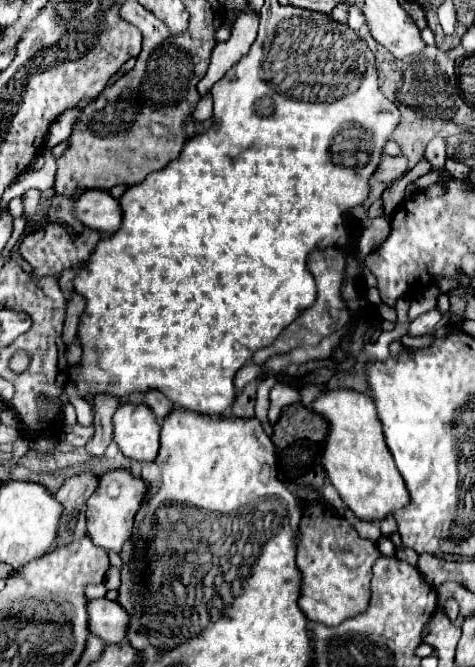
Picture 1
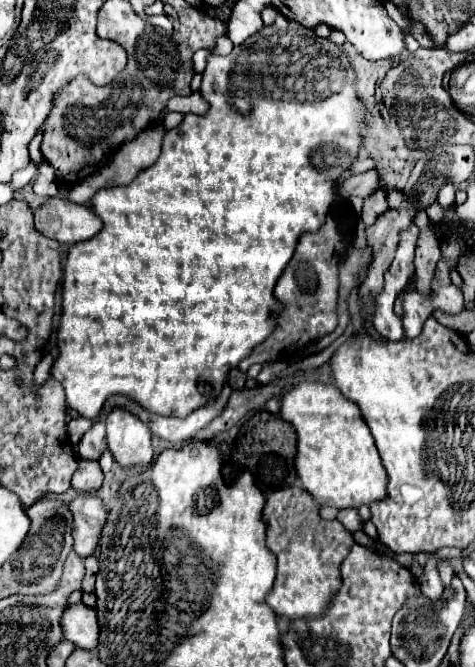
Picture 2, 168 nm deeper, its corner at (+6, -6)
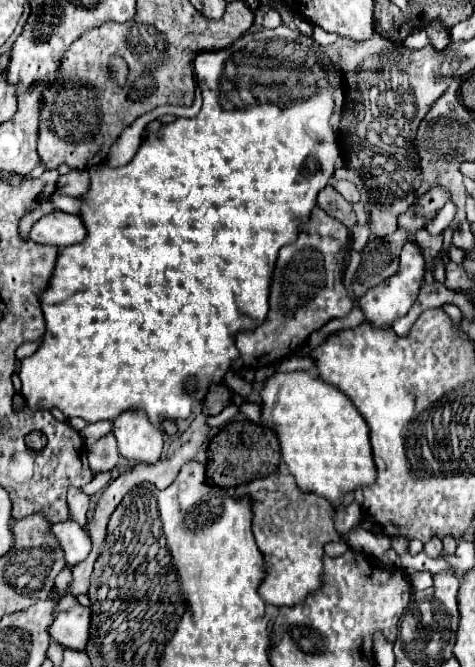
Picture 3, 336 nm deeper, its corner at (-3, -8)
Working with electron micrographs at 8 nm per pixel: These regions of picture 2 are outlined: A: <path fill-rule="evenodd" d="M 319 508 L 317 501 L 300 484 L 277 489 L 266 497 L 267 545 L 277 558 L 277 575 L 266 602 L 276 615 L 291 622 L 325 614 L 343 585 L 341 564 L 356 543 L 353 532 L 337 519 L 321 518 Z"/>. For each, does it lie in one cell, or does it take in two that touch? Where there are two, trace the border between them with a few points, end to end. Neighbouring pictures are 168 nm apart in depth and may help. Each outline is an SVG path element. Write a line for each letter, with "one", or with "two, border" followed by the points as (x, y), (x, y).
A: one

